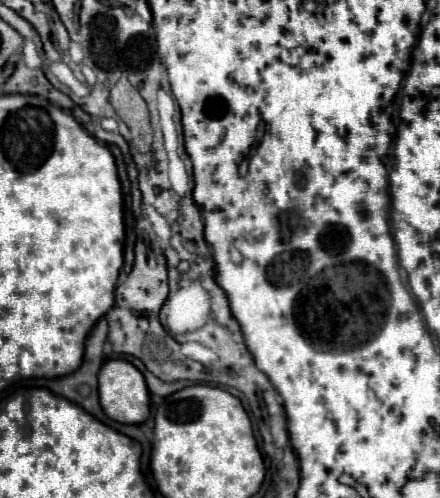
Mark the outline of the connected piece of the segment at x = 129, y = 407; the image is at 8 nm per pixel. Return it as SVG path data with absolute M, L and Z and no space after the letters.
M108 359L102 365L98 373L98 397L100 397L102 411L118 423L136 425L136 423L142 423L150 413L150 397L148 397L148 389L142 373L132 363L122 359Z

